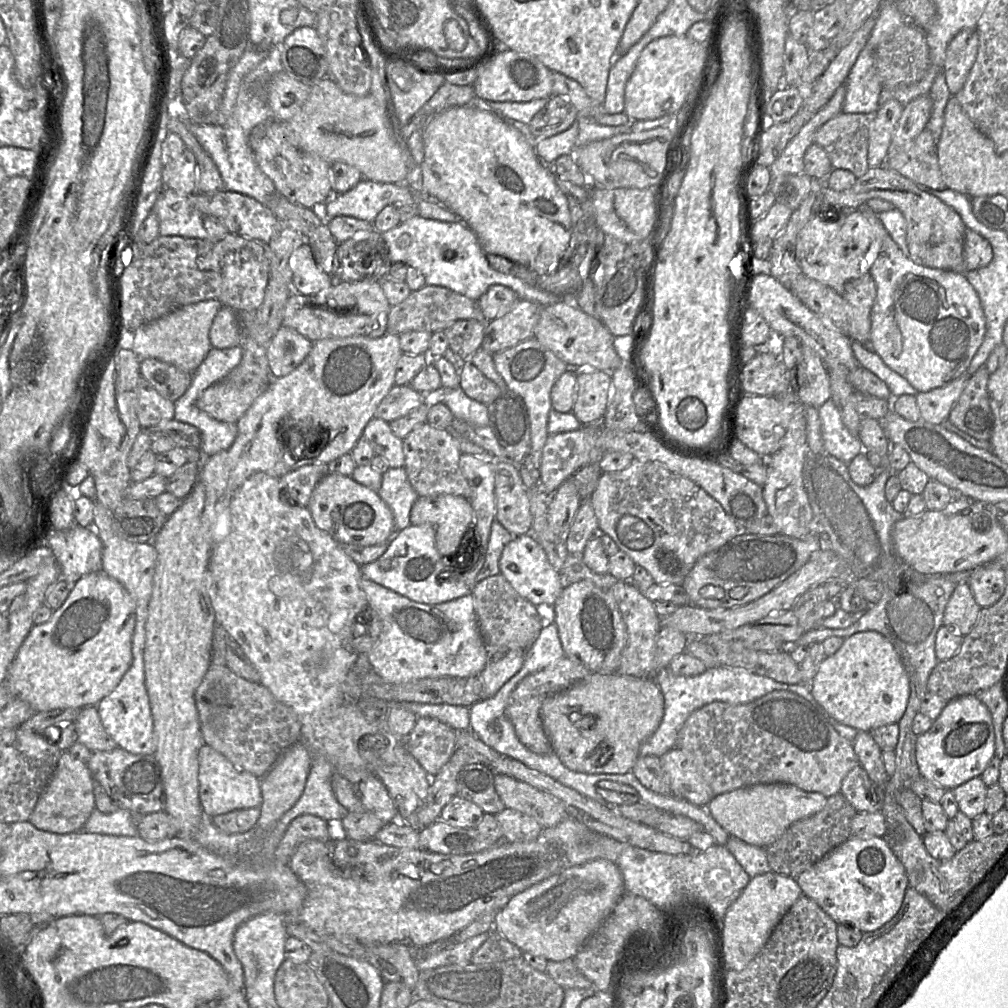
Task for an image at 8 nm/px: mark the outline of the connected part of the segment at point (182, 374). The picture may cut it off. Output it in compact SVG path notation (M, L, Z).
M155 358L142 359L140 373L161 396L173 402L186 392L193 377L193 373Z

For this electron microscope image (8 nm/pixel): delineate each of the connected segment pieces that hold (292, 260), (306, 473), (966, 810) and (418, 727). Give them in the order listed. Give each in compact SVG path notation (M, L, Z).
M308 242L293 251L289 258L289 267L292 271L292 291L305 296L323 293L336 281L316 263Z
M328 464L305 465L279 478L281 489L286 489L294 503L307 507L319 481L329 474Z
M980 776L953 789L959 811L973 820L985 812L985 799L988 787Z
M422 717L405 737L405 746L433 778L453 755L455 741L455 729L437 719Z

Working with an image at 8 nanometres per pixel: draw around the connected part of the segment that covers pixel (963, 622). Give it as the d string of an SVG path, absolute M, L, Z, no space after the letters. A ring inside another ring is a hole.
M967 583L957 584L943 617L943 626L956 626L964 637L974 627L980 610Z

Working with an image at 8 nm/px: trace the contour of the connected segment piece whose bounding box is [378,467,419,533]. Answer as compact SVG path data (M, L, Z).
M404 467L389 468L383 474L378 494L393 514L395 533L412 525L410 511L419 496L410 484Z

